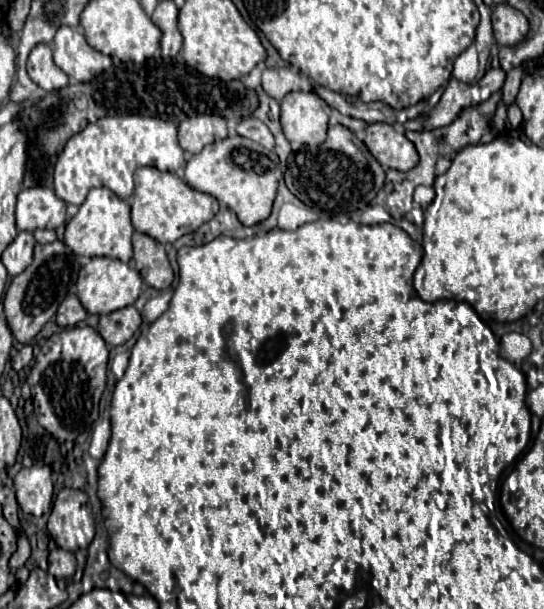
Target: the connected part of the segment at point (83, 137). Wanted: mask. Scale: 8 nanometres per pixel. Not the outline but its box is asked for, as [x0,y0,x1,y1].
[55,116,185,204]

